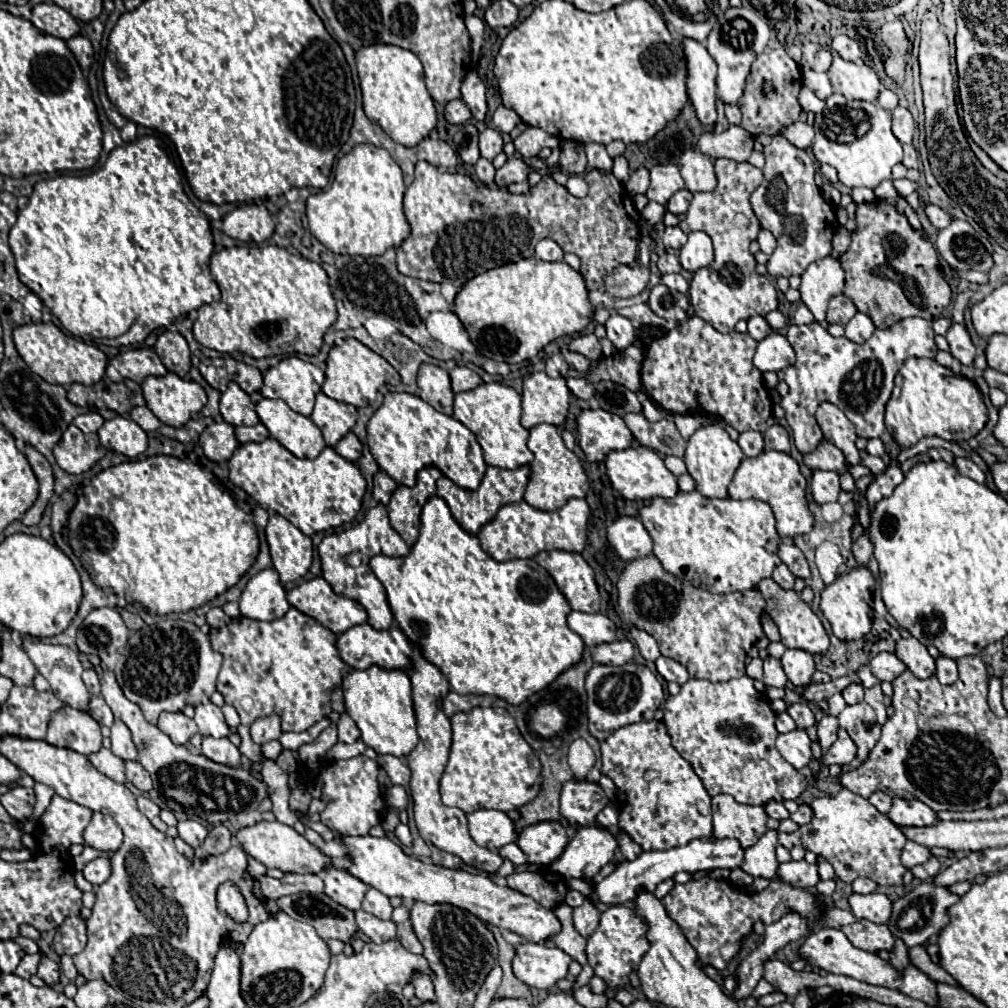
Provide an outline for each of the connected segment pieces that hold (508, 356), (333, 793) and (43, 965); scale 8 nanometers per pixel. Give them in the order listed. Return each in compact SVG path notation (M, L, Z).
M536 257L522 259L518 263L508 263L470 279L456 295L454 313L458 315L472 343L484 357L494 361L506 361L510 365L534 359L550 341L564 335L582 333L582 329L594 321L594 307L588 299L588 289L582 273L572 269L564 261L546 263Z
M364 755L340 761L328 761L322 771L316 775L316 781L322 785L322 801L328 803L326 809L320 813L324 825L328 825L334 833L346 835L368 835L368 831L382 821L386 811L384 797L378 785L378 771L380 765L374 759Z
M40 959L40 965L38 965L38 977L42 977L46 981L46 985L54 985L58 983L58 977L60 977L60 965L56 961L50 961L50 959Z

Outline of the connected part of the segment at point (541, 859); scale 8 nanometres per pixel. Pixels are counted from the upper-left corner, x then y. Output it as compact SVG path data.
M544 821L520 831L516 845L528 855L528 863L552 865L568 845L566 831L560 823Z

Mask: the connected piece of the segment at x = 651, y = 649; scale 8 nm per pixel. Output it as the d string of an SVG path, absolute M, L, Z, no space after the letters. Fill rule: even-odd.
M632 627L632 637L640 649L640 655L646 659L646 661L656 661L660 657L660 649L658 649L658 643L652 635L648 635L646 631L640 631L640 629L634 629Z

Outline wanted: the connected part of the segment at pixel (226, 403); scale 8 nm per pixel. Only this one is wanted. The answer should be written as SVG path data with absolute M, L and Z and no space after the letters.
M230 383L228 389L222 393L220 413L222 413L224 421L234 425L234 427L238 427L238 425L258 425L260 423L260 419L254 411L254 403L236 383Z

